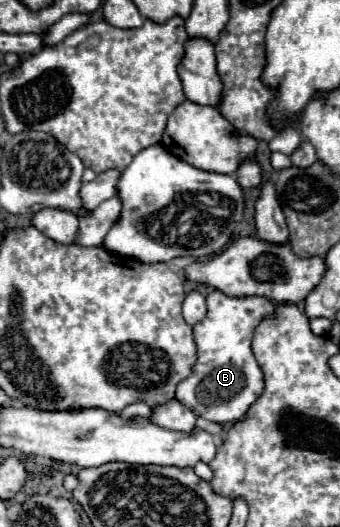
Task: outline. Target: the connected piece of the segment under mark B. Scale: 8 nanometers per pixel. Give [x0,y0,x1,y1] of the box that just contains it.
[176,290,276,424]

